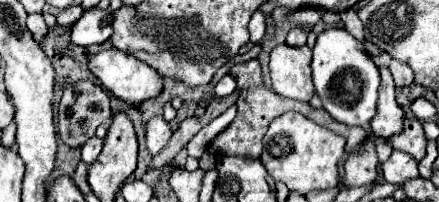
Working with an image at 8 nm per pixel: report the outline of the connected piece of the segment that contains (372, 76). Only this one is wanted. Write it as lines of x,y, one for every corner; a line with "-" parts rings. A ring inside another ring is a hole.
330,28
318,34
316,46
312,48
312,76
316,94
324,102
324,110
346,126
362,126
370,130
370,120
376,112
380,74
374,60
364,52
364,44
356,40
348,30

